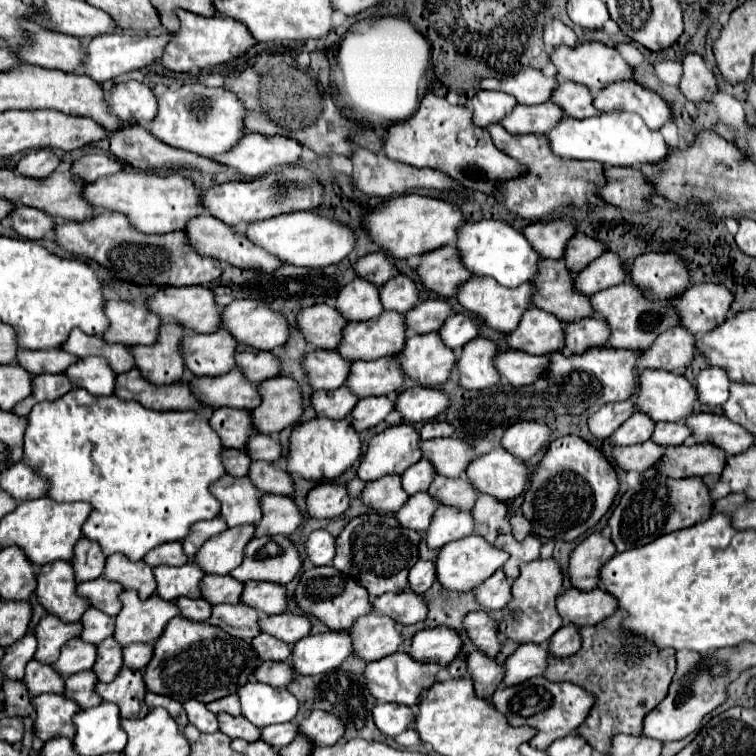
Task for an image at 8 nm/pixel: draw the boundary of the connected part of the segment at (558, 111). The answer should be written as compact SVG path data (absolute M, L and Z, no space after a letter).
M547 100L537 106L525 106L519 104L515 110L501 120L501 126L513 134L547 134L559 120L567 116L559 104Z

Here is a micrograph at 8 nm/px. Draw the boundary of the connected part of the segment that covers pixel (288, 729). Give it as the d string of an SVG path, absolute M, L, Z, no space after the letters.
M297 722L273 724L271 728L261 728L261 738L263 738L263 742L275 746L275 750L287 746L297 734L299 734L299 730L297 730Z

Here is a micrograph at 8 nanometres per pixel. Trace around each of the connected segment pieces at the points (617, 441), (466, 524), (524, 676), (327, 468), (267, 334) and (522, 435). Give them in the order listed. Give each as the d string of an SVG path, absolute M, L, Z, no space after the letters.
M635 412L629 420L625 420L615 434L611 434L611 444L615 446L631 446L631 444L639 444L639 442L645 442L651 438L653 434L653 428L655 428L655 422L645 416L645 414L639 414Z
M439 506L427 528L425 542L429 548L441 548L447 542L473 534L473 524L475 522L471 518L471 512L467 510L463 512L463 510L449 508L449 506Z
M523 644L519 646L503 664L505 676L503 686L517 686L525 680L539 676L545 672L549 652L545 646L539 644Z
M313 418L309 422L299 422L289 436L289 454L287 454L287 472L297 474L305 480L315 482L333 482L339 478L355 460L361 456L361 442L357 432L345 420Z
M233 300L221 312L221 328L235 336L237 344L259 350L275 350L289 338L287 322L255 300Z
M517 422L501 438L501 446L519 460L529 460L541 446L547 444L551 430L545 422Z

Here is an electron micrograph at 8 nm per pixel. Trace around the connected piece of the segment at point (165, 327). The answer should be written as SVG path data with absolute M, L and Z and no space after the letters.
M163 322L159 326L159 340L151 346L131 346L135 366L151 384L163 386L183 378L185 364L179 352L179 344L185 330L175 322Z

